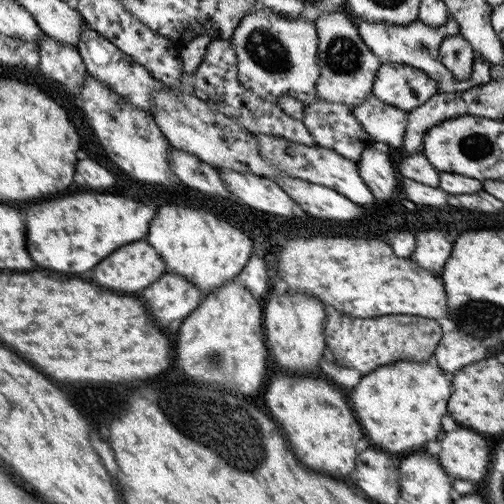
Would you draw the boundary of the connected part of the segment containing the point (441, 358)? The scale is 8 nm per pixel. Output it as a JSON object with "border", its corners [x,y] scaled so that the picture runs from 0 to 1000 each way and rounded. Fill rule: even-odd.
{"border":[[[903,649],[871,669],[871,683],[857,698],[855,722],[871,726],[883,742],[895,742],[935,718],[962,710],[962,698],[966,694],[954,687],[954,675]]]}

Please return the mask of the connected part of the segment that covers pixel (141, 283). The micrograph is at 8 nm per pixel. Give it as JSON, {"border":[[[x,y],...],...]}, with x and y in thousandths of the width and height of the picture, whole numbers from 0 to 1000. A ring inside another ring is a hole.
{"border":[[[288,476],[276,480],[260,480],[248,484],[240,492],[232,492],[224,504],[216,504],[212,512],[204,512],[185,536],[181,536],[181,556],[212,575],[228,575],[228,579],[248,579],[248,583],[264,583],[284,575],[288,567],[296,567],[308,560],[323,542],[331,540],[323,514],[308,500],[308,494]]]}

